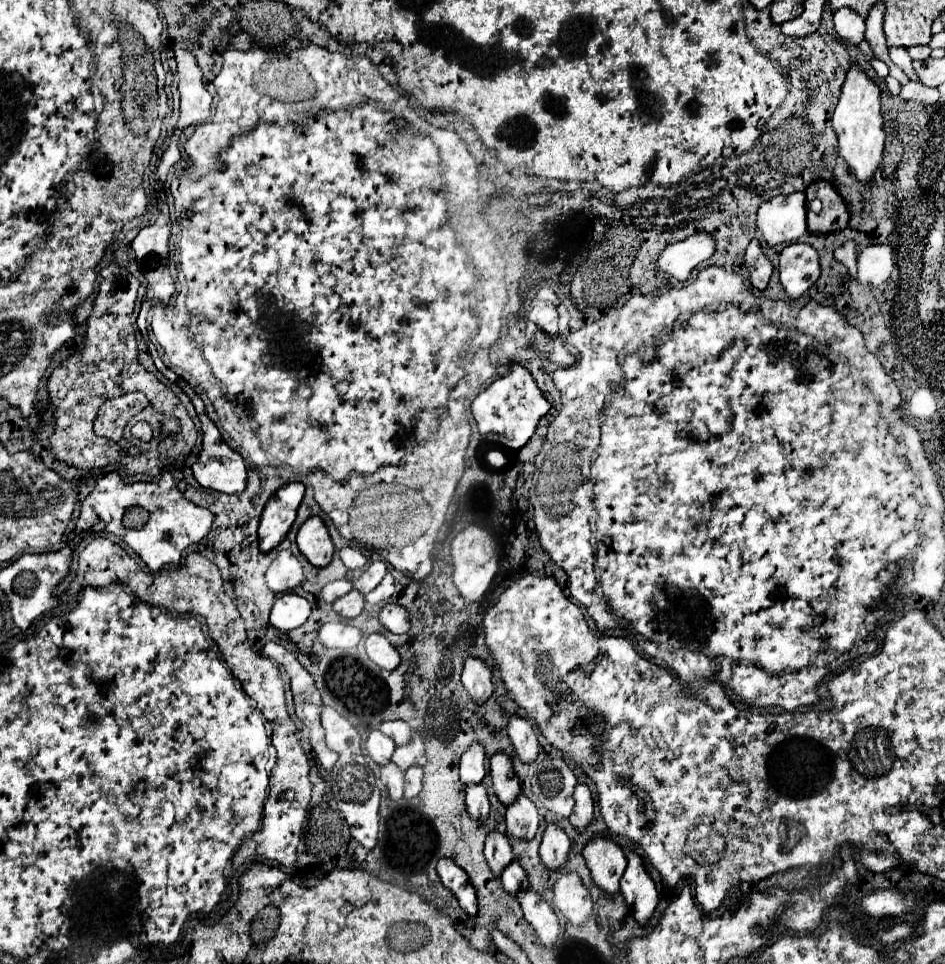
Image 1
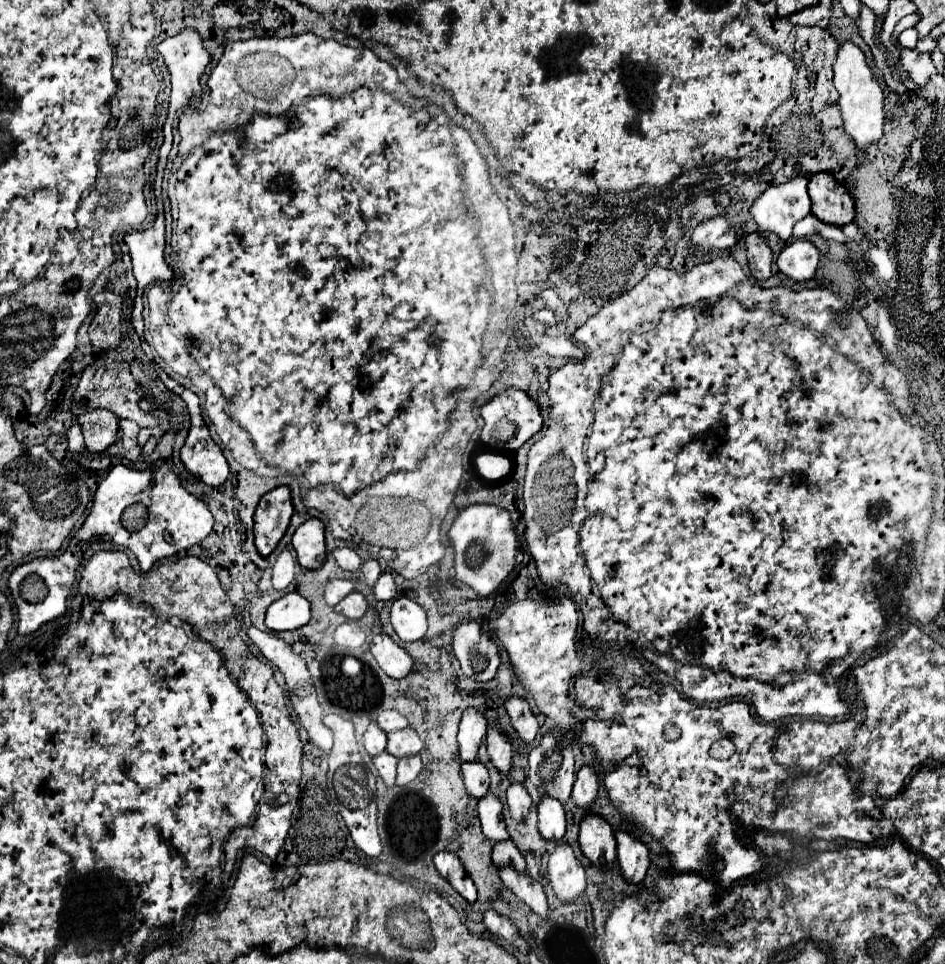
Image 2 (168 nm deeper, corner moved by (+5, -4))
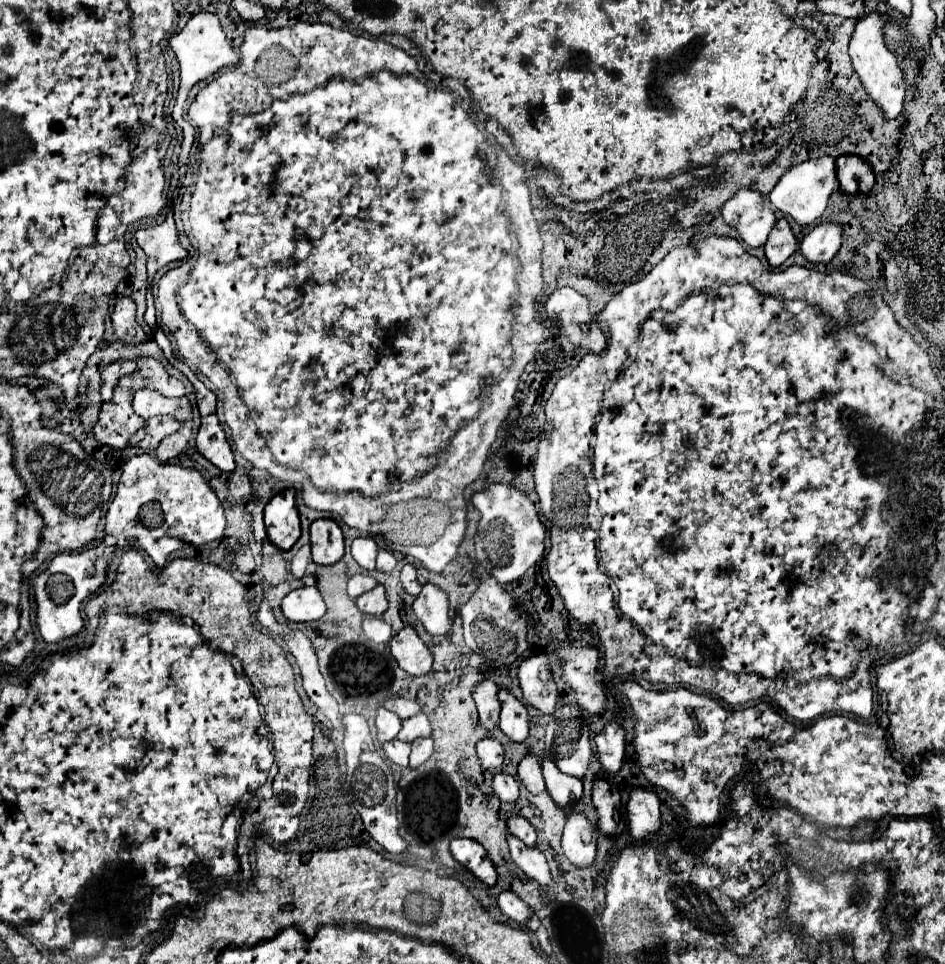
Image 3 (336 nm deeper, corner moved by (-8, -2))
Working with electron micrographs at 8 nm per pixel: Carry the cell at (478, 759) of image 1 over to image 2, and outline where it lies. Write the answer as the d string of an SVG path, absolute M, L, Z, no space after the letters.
M469 707L463 711L463 719L459 723L459 751L463 759L477 759L477 749L485 737L487 719L483 709Z

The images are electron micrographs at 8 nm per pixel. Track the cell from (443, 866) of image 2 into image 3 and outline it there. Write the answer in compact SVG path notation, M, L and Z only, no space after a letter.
M454 839L450 843L450 851L452 851L452 857L462 867L466 867L476 879L480 879L482 883L490 887L496 883L496 869L486 857L486 851L480 843L472 839Z

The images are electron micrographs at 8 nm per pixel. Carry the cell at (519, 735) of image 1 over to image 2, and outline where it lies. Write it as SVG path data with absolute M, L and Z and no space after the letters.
M511 695L505 701L505 709L507 709L507 713L511 717L511 723L513 723L515 731L519 733L519 737L527 743L533 741L537 731L539 731L539 723L537 723L535 713L531 711L531 705L523 697Z

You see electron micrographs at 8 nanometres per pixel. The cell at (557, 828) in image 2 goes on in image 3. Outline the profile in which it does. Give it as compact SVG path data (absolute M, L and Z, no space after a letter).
M552 759L542 761L542 773L544 773L546 789L552 797L552 801L556 801L556 805L560 805L560 809L570 813L574 809L576 801L582 797L582 781L560 773Z

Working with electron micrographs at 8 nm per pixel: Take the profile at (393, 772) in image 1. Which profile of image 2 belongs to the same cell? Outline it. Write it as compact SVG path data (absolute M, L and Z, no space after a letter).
M383 751L383 753L375 755L375 757L373 757L373 765L377 767L377 771L379 771L381 779L385 781L385 785L393 785L393 783L395 783L395 769L397 769L397 759L395 759L391 753Z

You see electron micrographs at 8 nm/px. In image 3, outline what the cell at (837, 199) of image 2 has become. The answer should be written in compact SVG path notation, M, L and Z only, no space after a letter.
M842 155L836 159L836 177L844 195L866 195L874 185L874 173L870 165L860 161L856 155Z

